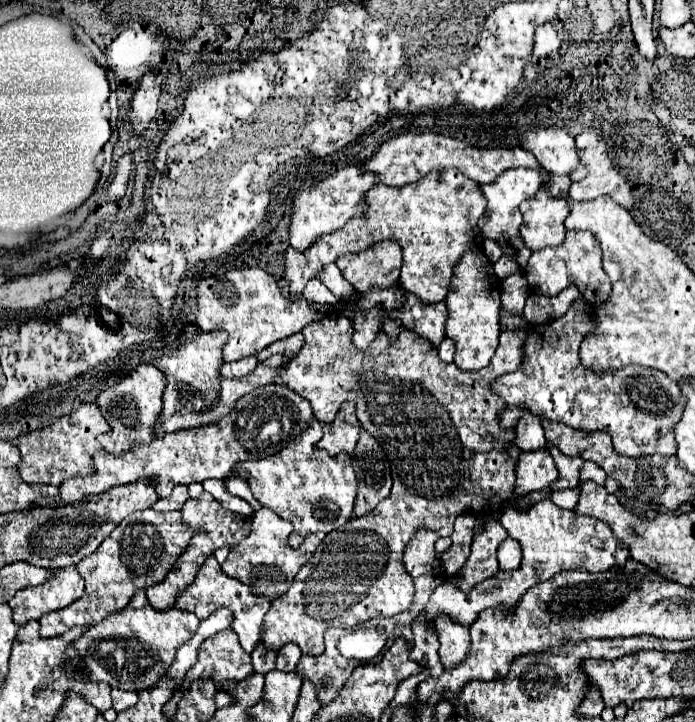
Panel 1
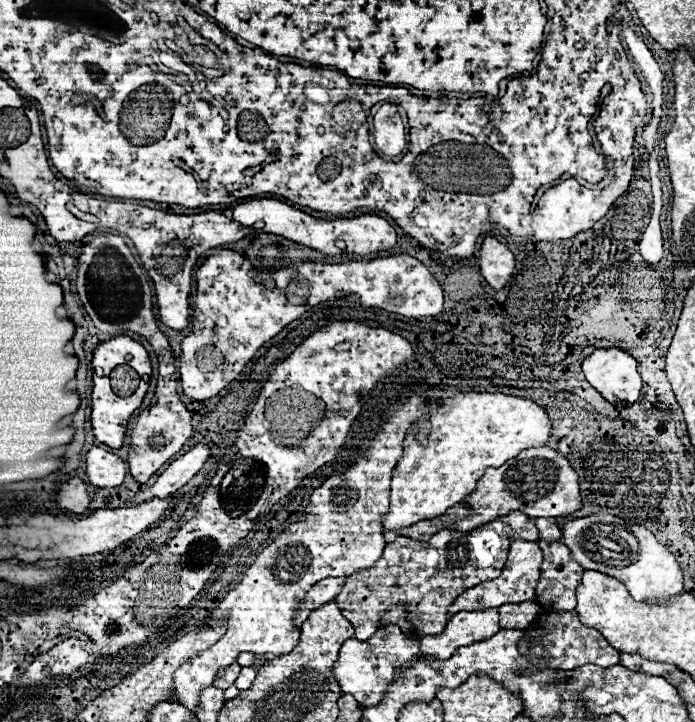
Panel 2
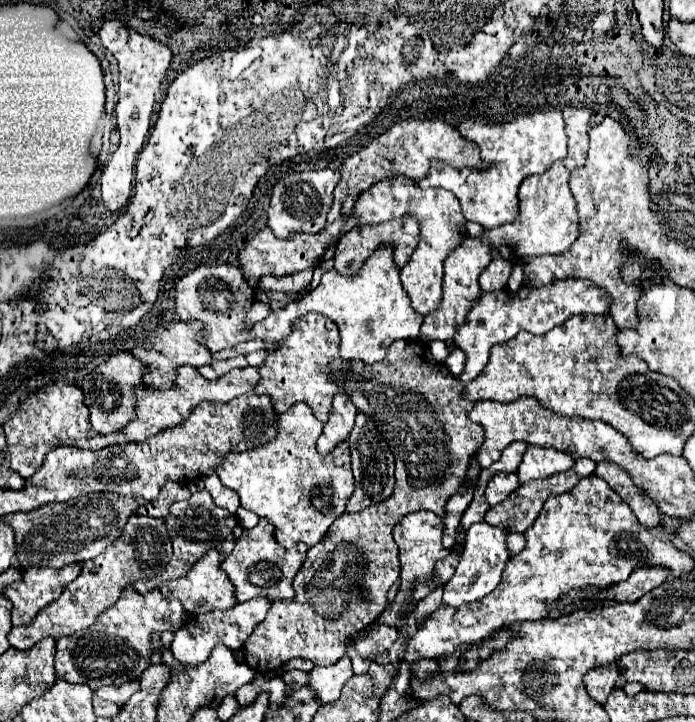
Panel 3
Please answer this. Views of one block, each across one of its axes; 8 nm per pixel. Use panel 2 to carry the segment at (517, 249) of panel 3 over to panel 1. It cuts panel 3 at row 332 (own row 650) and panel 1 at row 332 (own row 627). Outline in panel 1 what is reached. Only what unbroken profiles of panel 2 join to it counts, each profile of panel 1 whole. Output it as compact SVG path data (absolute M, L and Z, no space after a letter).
M466 252L460 264L456 264L446 304L450 312L446 336L456 344L454 364L462 370L480 370L488 366L496 352L500 334L500 280L482 252Z

